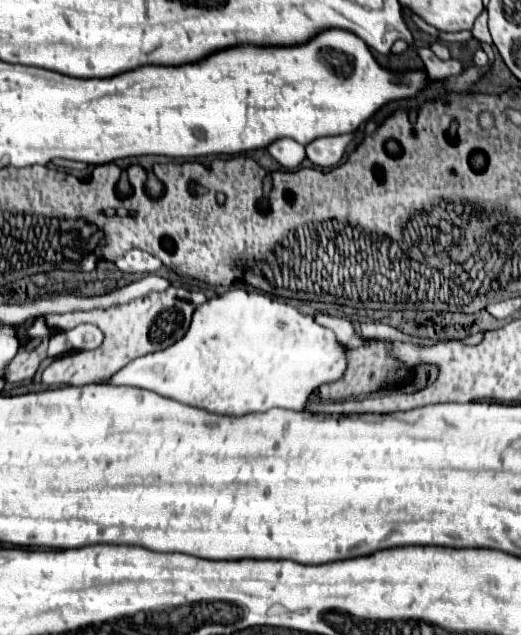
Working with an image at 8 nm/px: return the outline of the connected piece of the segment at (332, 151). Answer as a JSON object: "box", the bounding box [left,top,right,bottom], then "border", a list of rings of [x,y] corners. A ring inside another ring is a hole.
{"box":[306,133,355,169],"border":[[[355,133],[338,135],[338,137],[320,137],[306,145],[306,157],[322,169],[332,169],[342,163],[346,147],[354,140]]]}

